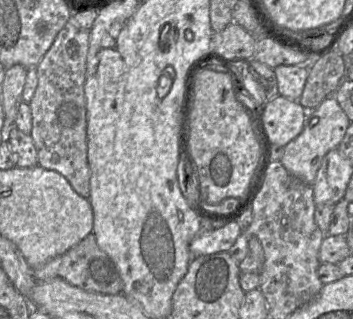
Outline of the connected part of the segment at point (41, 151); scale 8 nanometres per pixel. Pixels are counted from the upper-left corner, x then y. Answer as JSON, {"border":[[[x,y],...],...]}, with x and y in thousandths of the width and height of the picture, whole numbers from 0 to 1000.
{"border":[[[195,69],[167,97],[105,204],[108,266],[82,323],[91,429],[108,517],[178,549],[232,618],[255,614],[255,527],[246,498],[246,367],[238,266],[255,94]]]}

